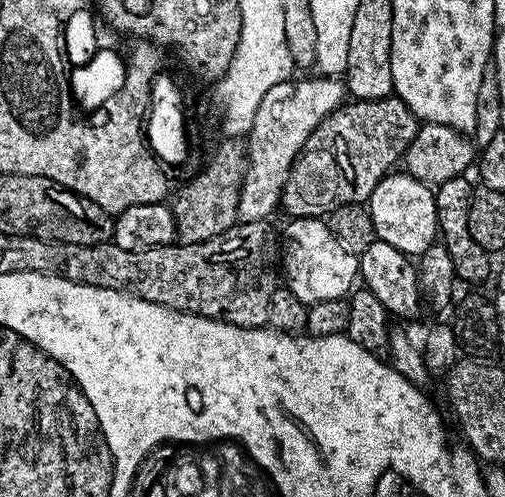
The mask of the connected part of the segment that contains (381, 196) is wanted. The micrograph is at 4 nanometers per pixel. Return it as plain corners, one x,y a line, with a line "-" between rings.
389,173
374,189
366,204
379,242
394,245
409,257
418,257
438,241
440,222
436,212
436,196
427,183
407,173

